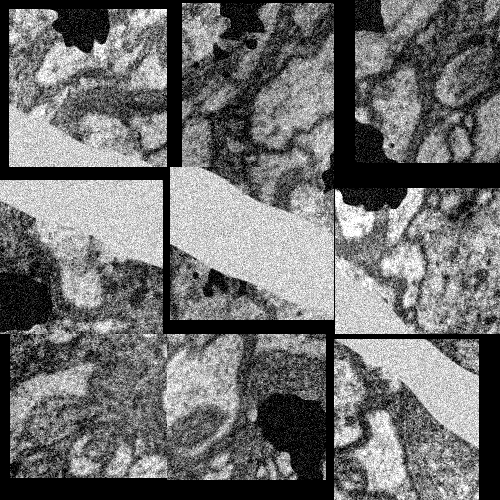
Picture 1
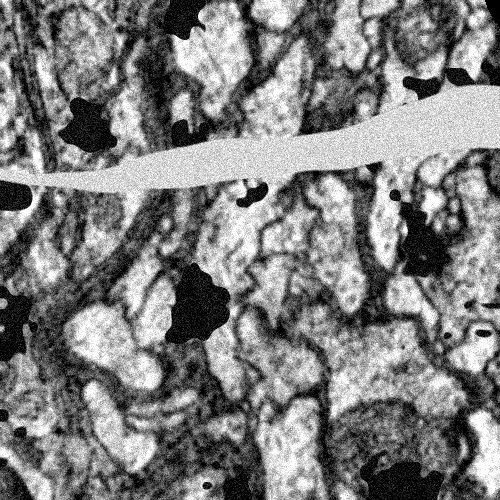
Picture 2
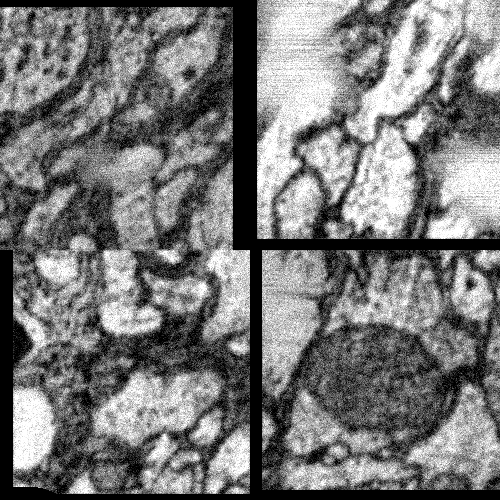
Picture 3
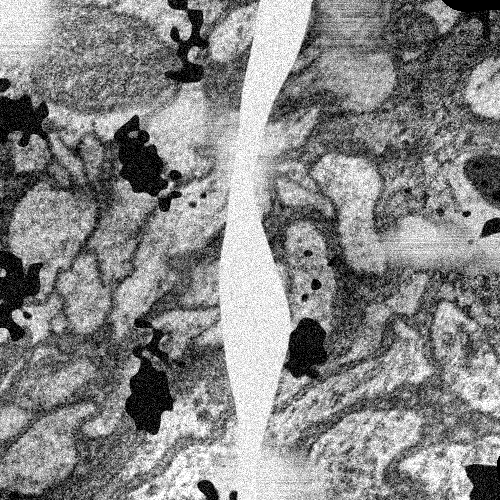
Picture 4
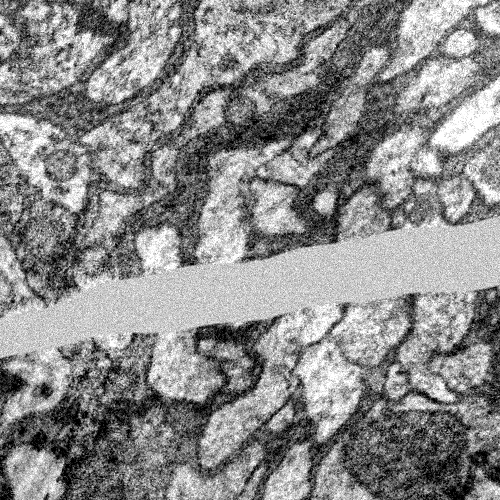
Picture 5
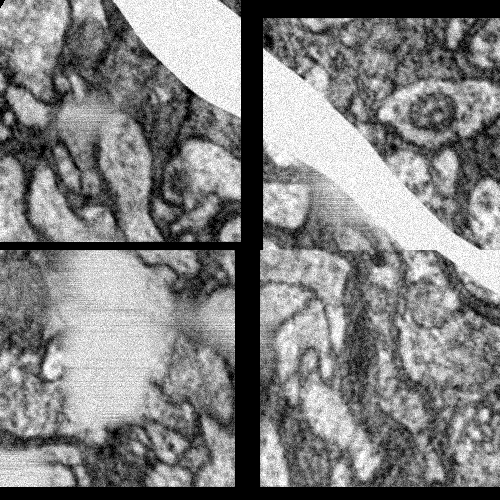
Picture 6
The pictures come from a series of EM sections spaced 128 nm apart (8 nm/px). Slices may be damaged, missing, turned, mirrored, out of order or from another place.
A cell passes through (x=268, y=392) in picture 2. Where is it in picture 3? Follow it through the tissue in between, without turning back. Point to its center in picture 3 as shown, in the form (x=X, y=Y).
(x=306, y=272)

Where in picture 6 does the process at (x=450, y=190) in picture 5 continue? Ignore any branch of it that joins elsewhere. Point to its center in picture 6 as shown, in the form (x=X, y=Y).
(x=168, y=446)

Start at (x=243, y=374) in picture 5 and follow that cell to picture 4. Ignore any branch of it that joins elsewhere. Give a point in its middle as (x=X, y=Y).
(x=297, y=170)

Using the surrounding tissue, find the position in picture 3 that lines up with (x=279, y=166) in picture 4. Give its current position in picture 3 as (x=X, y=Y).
(x=214, y=305)

